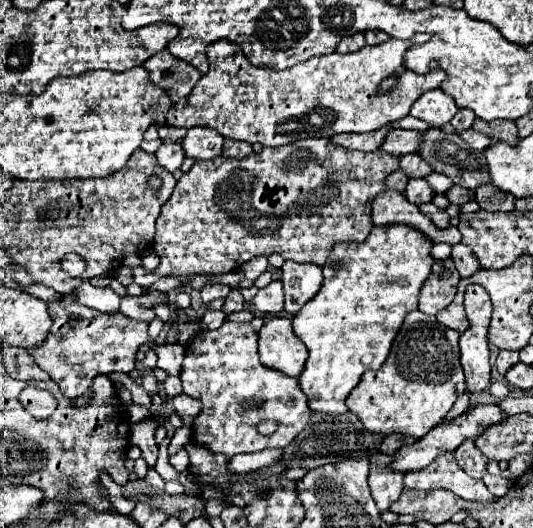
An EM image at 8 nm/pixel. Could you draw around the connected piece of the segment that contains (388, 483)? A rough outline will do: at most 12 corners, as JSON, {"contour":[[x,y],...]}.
{"contour":[[387,454],[371,458],[369,488],[379,512],[403,492],[403,472],[393,472]]}

